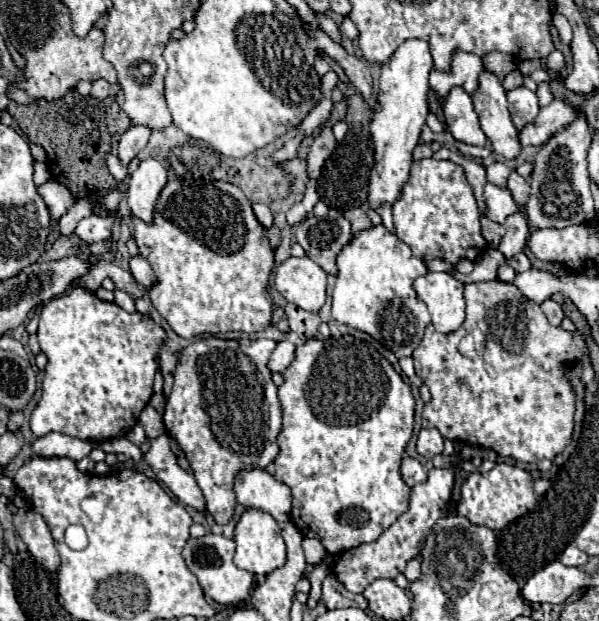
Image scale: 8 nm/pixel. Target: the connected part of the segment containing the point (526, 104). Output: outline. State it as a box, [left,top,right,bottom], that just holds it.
[508,87,540,131]

